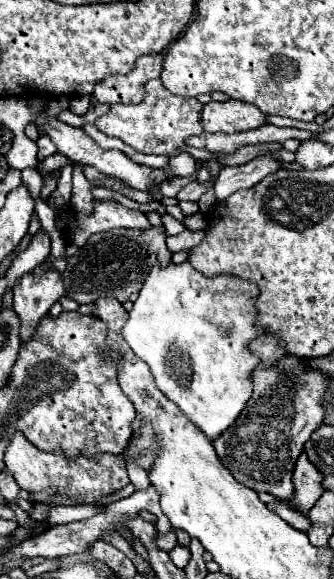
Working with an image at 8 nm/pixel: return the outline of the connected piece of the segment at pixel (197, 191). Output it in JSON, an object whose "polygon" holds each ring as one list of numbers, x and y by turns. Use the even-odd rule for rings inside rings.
{"polygon":[[209,178,207,182,197,182,197,180,193,180,193,182,189,182,179,194,177,194,177,200,191,200,191,202,197,202,209,188,211,188,211,184,213,184,213,178]]}

